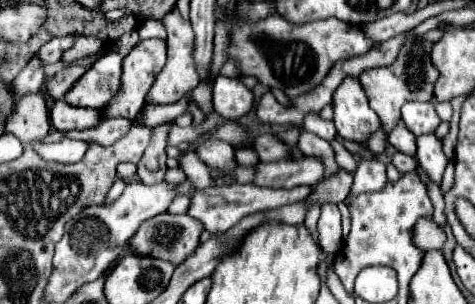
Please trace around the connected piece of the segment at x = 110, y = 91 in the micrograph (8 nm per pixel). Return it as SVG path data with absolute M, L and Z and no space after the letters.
M138 28L119 36L115 42L111 42L109 52L99 58L85 76L75 82L75 86L65 94L65 102L71 106L83 106L83 108L95 108L105 106L121 88L121 66L125 56L133 46L139 42Z

